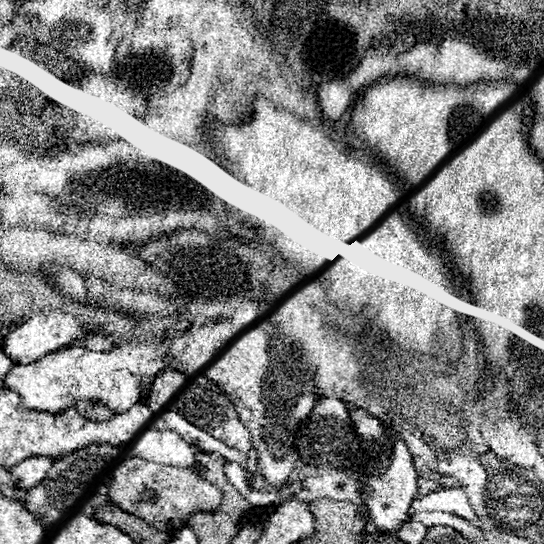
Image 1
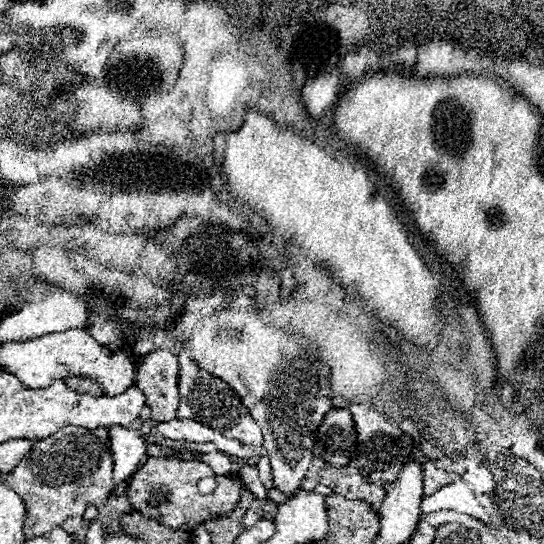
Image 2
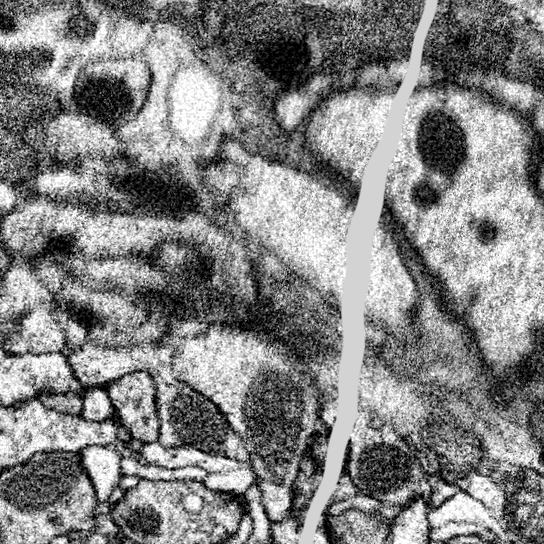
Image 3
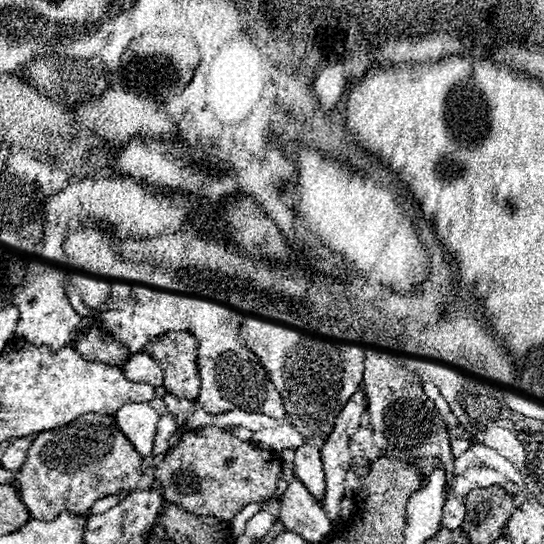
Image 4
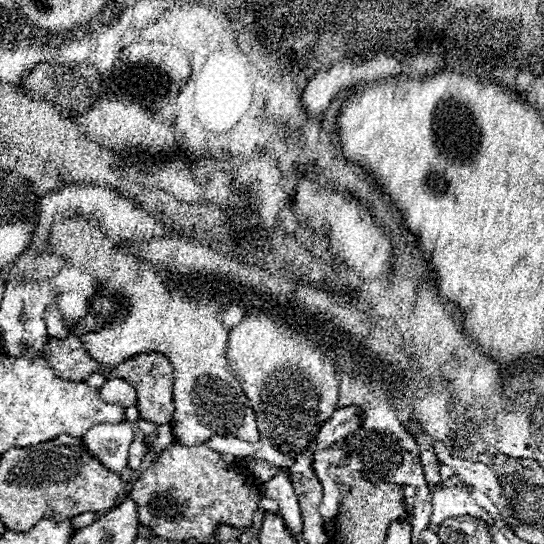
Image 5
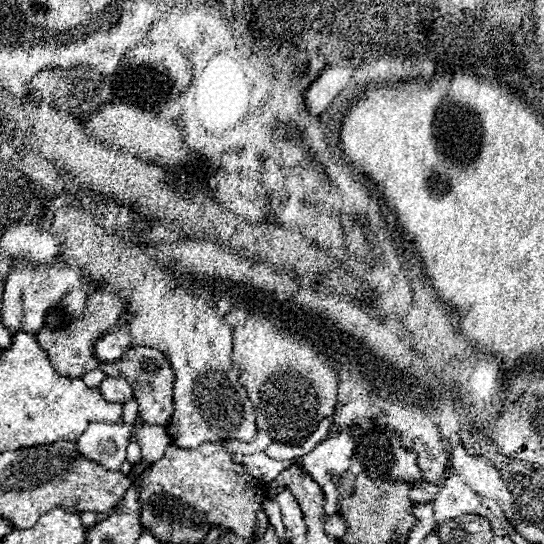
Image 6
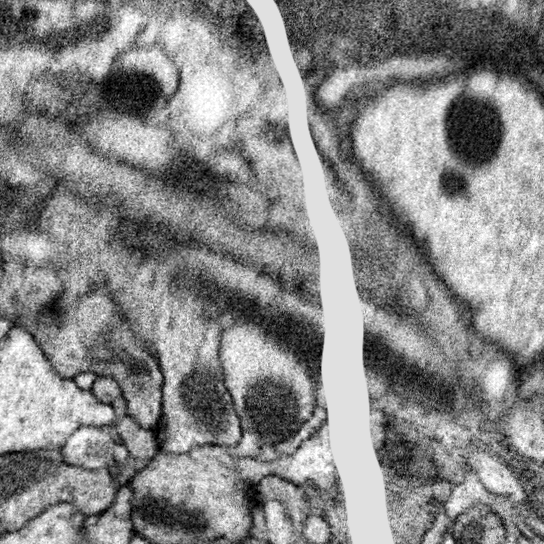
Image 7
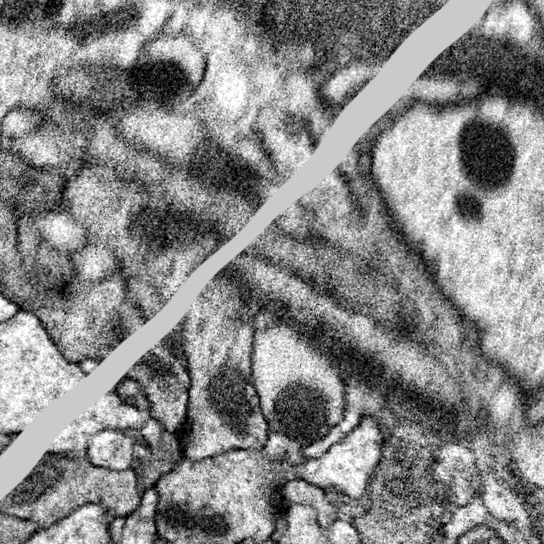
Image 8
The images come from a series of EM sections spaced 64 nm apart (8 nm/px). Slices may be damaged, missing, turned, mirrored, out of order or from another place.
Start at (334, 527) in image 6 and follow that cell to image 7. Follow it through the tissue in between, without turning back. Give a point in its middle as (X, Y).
(317, 532)

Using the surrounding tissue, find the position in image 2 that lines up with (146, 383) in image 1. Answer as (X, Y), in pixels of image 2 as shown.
(139, 366)

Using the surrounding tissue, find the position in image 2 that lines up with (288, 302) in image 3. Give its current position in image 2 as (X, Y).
(313, 288)

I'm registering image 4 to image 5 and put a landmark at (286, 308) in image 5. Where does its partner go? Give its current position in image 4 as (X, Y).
(300, 307)

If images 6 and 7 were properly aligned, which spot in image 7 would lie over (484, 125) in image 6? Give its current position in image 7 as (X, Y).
(501, 120)

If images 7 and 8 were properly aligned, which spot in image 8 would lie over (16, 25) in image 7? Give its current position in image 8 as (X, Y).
(42, 10)

